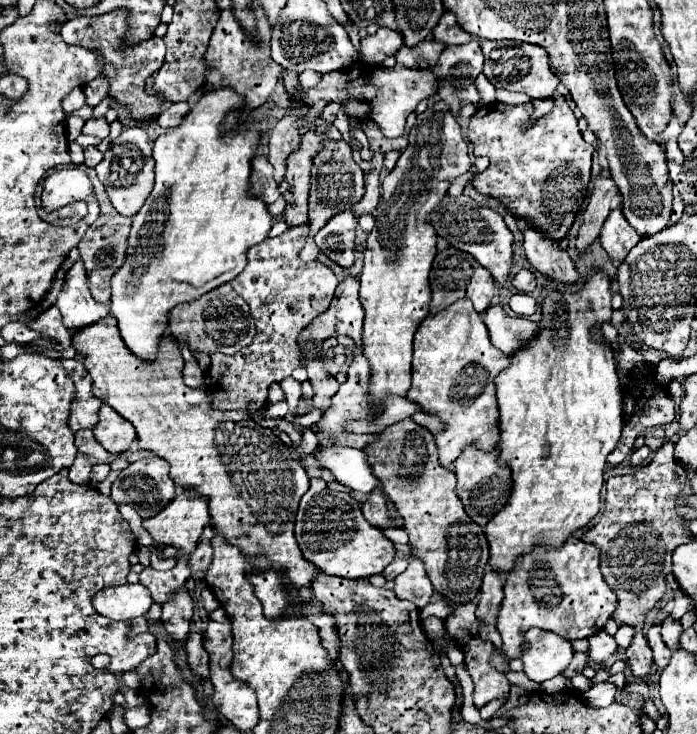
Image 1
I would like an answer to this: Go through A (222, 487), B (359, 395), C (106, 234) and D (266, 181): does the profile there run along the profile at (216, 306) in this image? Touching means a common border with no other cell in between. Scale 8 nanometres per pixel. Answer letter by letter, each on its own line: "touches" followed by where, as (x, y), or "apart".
A: touches (173, 338)
B: apart
C: apart
D: apart

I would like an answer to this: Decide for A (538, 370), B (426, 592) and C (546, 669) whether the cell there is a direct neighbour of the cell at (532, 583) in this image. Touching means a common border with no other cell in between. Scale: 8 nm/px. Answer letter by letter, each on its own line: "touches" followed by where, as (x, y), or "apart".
A: touches (532, 551)
B: apart
C: touches (542, 630)

